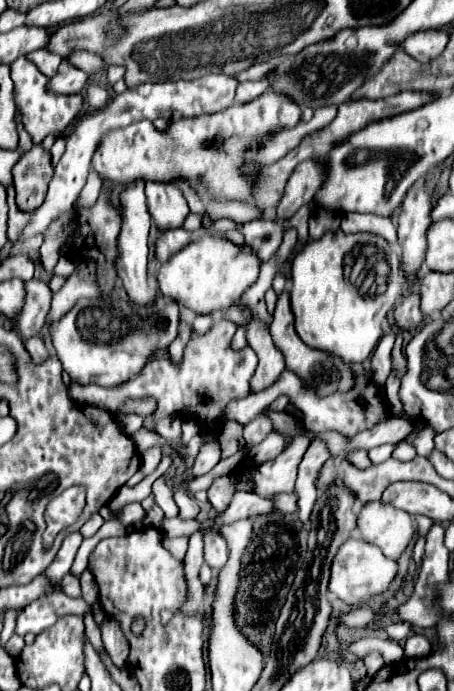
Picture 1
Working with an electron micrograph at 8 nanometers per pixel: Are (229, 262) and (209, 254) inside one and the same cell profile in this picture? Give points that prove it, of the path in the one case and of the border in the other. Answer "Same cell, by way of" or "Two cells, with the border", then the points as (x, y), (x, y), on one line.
Same cell, by way of (220, 257)

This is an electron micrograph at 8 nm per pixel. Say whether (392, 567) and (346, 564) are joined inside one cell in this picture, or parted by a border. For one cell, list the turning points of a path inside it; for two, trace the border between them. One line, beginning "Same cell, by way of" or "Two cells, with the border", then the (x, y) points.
Same cell, by way of (369, 567)

